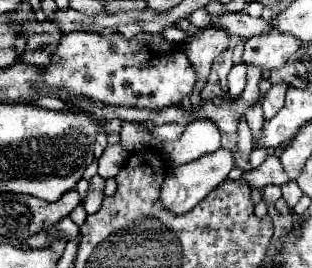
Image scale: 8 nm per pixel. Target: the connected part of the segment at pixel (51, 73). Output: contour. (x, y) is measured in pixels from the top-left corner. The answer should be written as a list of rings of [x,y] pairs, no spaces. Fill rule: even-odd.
[[[63,33],[49,63],[41,65],[39,73],[41,81],[51,89],[65,89],[75,97],[89,97],[105,105],[151,111],[179,105],[183,97],[193,93],[197,83],[197,71],[181,49],[181,43],[167,41],[157,33],[139,33],[129,41],[121,33]]]

